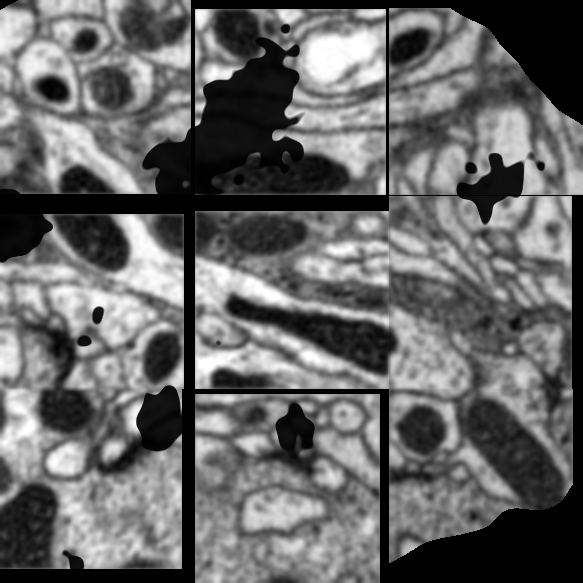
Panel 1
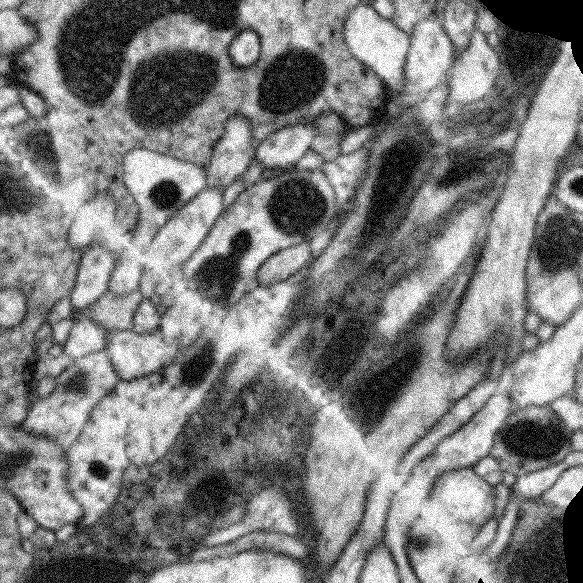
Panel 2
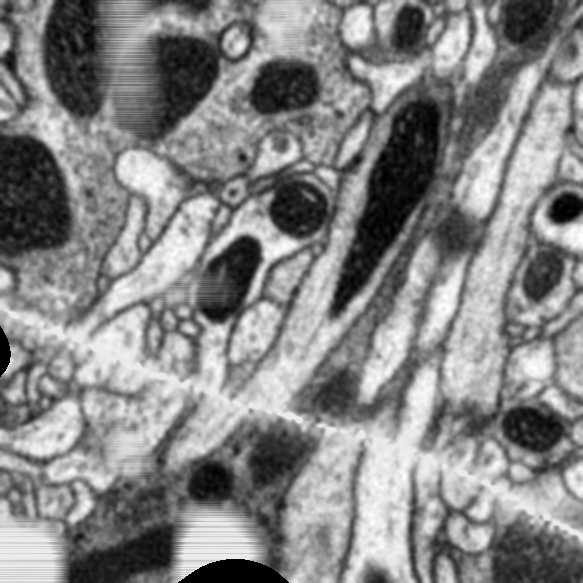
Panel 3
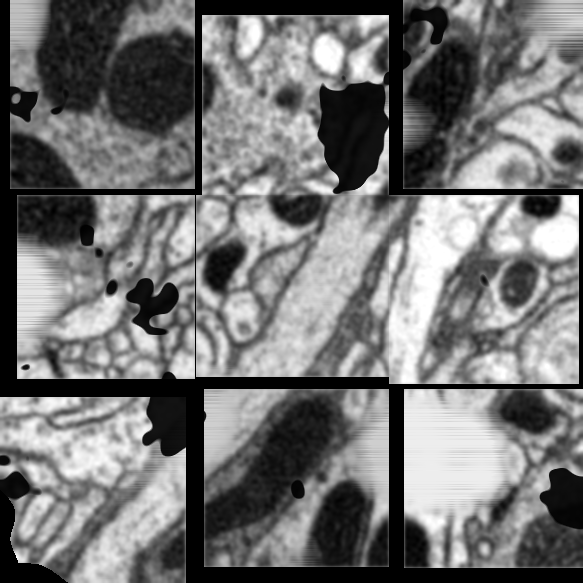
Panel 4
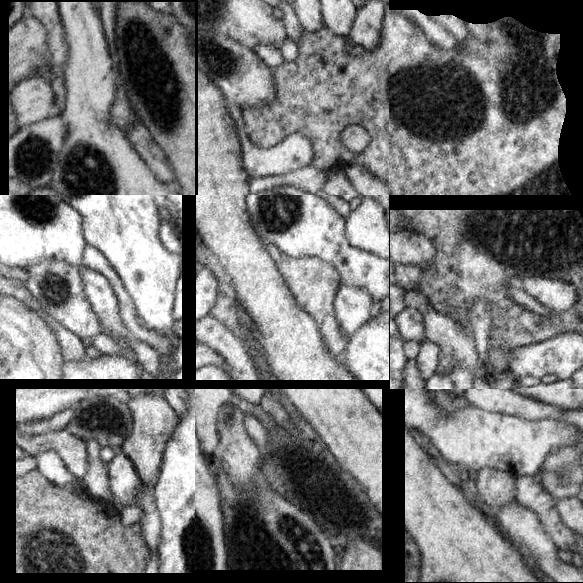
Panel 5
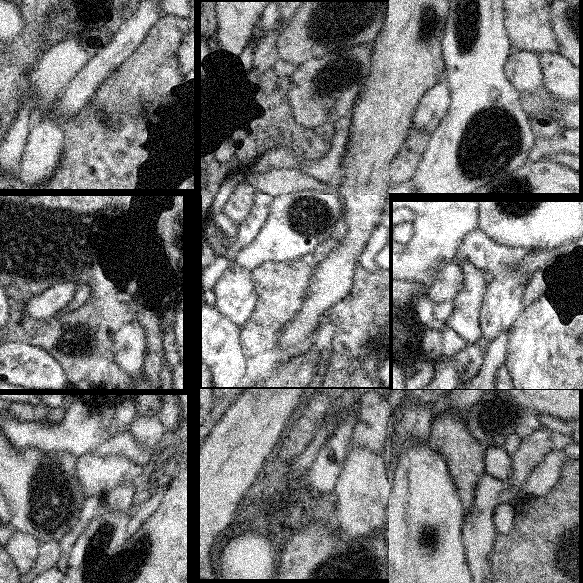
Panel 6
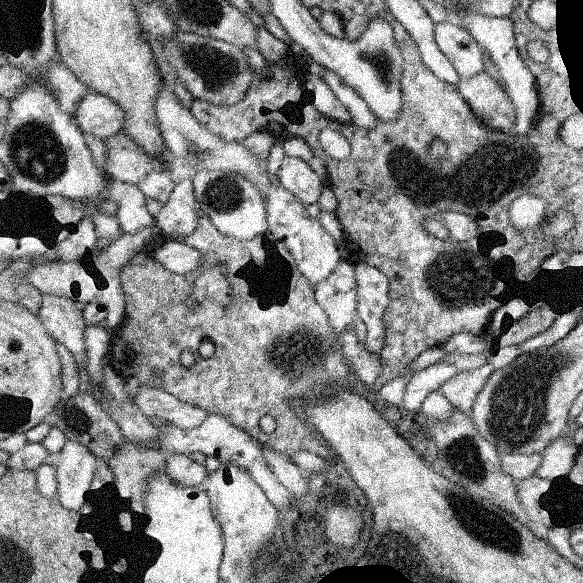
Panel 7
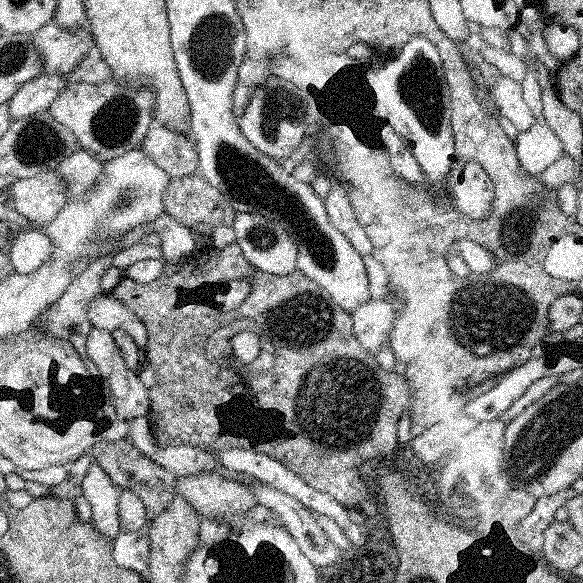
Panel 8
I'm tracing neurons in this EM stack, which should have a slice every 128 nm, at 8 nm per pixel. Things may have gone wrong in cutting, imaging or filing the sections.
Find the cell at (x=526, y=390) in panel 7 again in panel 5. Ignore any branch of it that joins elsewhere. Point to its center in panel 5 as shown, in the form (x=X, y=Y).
(x=561, y=474)

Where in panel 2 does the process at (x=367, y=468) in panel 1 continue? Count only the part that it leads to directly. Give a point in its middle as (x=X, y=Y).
(x=117, y=313)

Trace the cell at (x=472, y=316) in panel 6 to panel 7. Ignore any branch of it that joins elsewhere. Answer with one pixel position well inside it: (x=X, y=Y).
(x=99, y=342)

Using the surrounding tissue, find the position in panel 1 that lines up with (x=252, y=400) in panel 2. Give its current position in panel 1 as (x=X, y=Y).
(x=380, y=277)

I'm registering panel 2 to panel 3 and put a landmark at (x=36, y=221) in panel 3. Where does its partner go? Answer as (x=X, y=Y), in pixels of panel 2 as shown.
(x=33, y=197)

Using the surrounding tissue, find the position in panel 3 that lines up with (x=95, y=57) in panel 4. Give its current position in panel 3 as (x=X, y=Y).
(x=94, y=67)

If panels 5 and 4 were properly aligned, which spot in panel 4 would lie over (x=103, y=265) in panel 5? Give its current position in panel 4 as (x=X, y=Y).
(x=461, y=270)

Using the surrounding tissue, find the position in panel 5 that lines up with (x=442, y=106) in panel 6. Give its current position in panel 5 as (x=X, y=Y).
(x=127, y=125)

